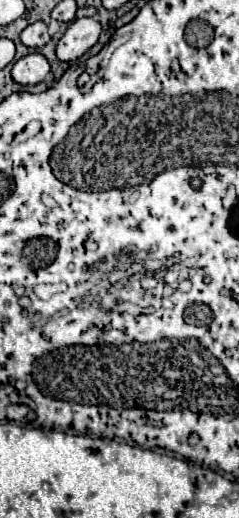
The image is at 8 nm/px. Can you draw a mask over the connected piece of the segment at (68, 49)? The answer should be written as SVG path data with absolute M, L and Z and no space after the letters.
M90 17L72 21L56 45L58 59L64 63L72 63L80 59L88 49L92 49L98 43L100 31L102 31L100 23Z

